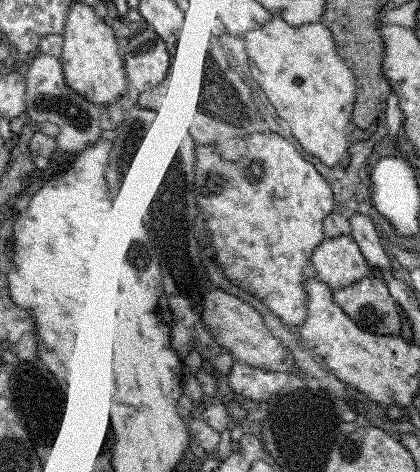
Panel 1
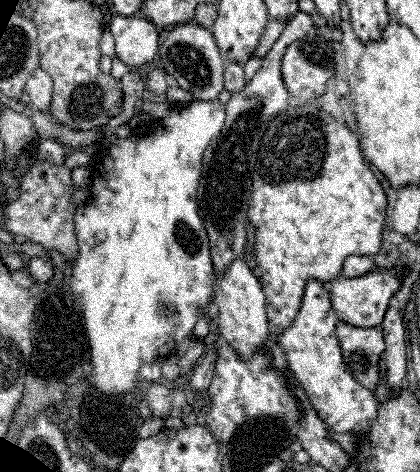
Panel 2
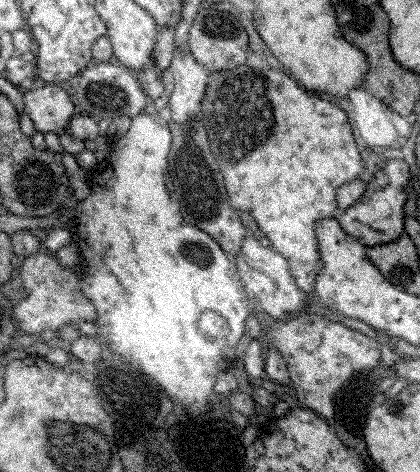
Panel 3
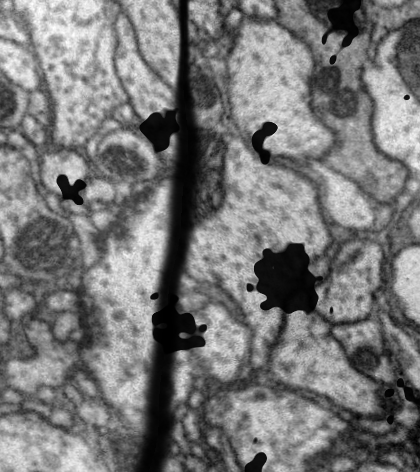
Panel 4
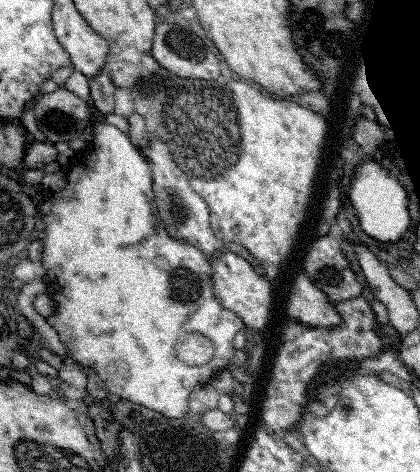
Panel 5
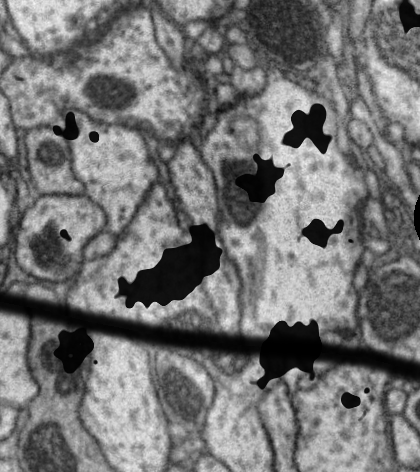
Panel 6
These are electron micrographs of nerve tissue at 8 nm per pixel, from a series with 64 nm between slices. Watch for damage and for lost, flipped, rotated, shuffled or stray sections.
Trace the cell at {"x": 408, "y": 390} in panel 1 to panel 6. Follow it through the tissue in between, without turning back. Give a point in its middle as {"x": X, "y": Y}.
{"x": 112, "y": 158}

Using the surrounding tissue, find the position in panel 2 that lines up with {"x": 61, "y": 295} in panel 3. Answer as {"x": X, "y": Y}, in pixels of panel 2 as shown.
{"x": 50, "y": 213}

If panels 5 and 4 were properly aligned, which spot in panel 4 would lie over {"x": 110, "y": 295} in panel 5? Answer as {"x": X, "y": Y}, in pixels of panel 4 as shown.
{"x": 147, "y": 339}

